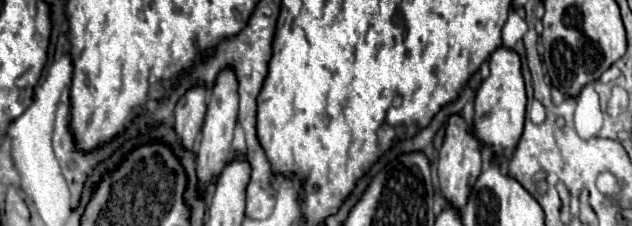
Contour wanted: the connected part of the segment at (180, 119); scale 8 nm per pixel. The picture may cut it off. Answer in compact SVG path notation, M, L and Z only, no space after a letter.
M199 84L193 90L189 90L175 108L175 122L173 128L181 140L181 146L185 150L191 150L195 144L195 138L203 126L205 112L207 112L207 90Z

